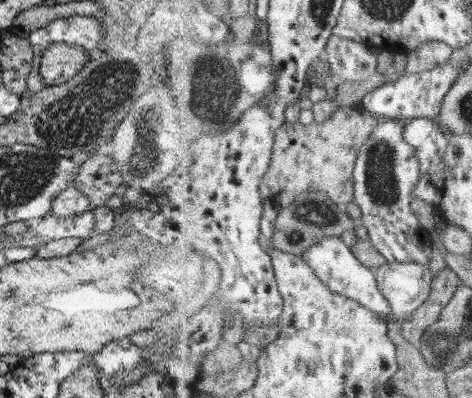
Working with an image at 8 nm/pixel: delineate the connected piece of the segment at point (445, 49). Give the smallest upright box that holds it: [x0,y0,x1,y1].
[406,42,454,74]

